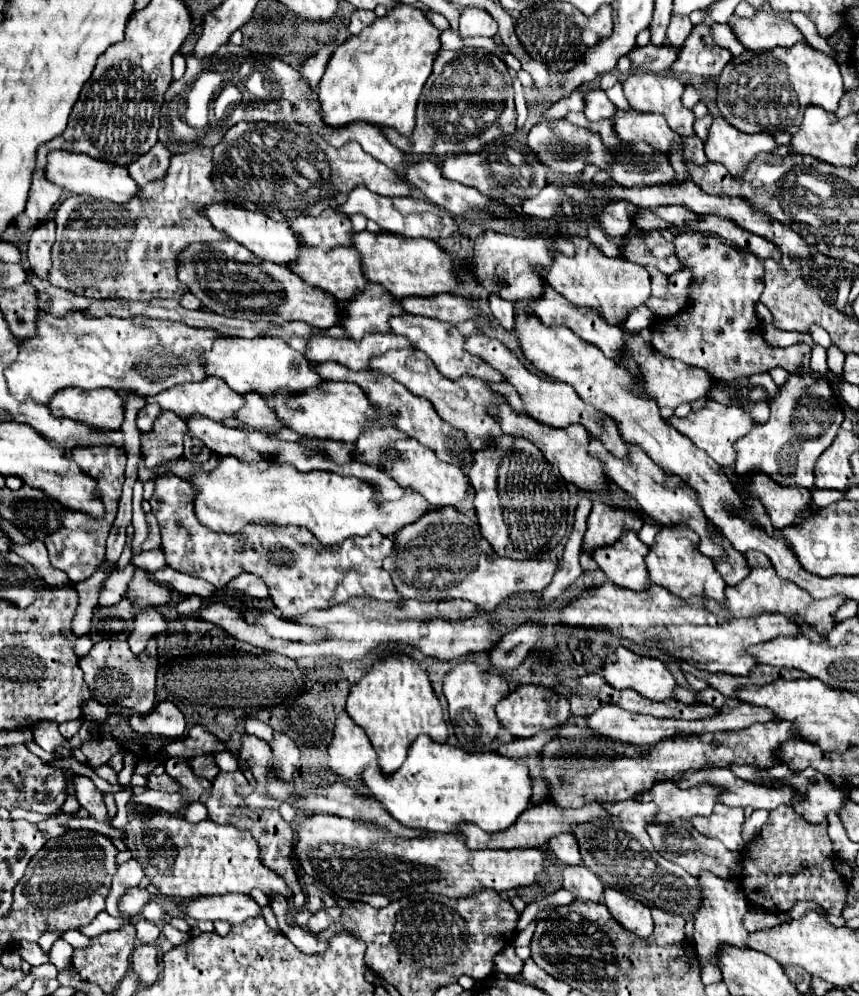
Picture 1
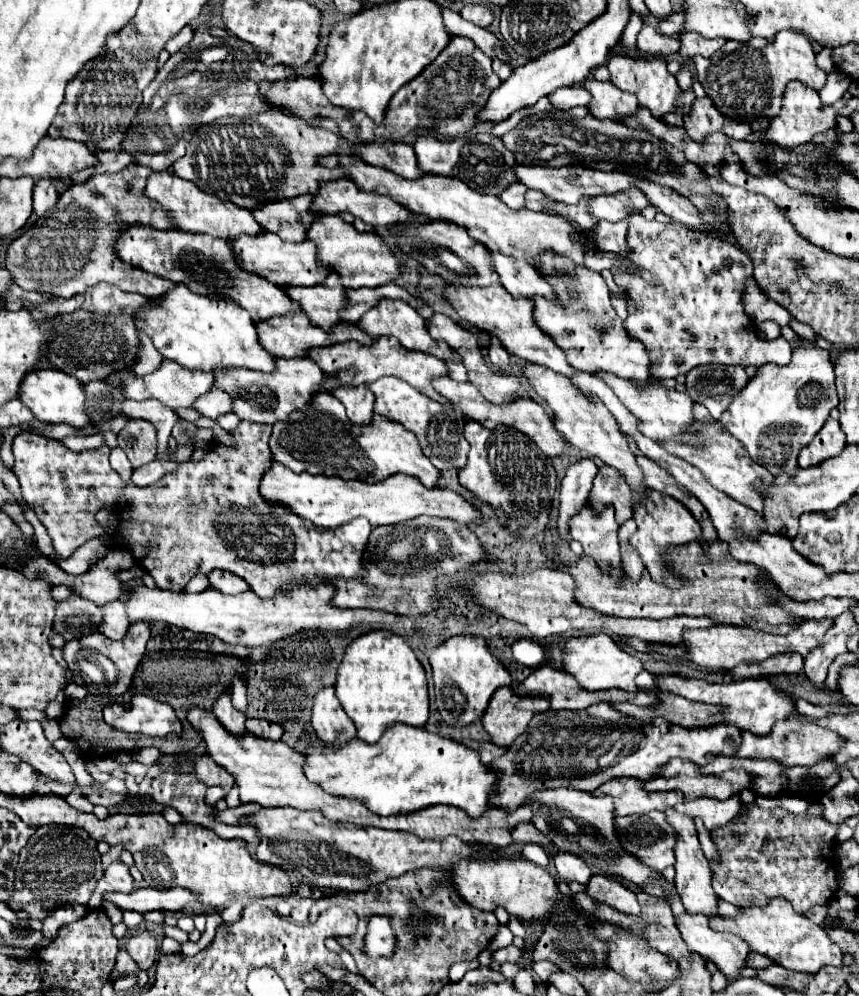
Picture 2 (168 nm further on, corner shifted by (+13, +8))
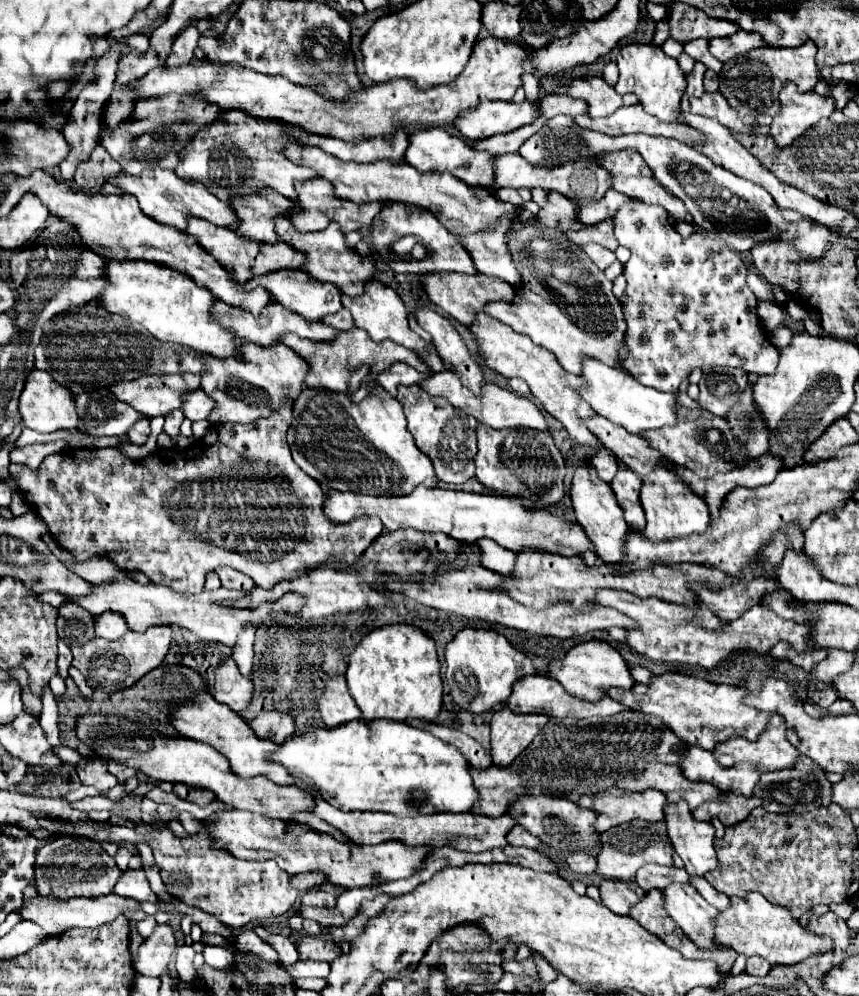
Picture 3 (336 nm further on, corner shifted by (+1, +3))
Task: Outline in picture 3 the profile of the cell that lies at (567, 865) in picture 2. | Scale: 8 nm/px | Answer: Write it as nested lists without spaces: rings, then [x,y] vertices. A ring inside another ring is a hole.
[[[571,852],[571,854],[565,858],[565,862],[567,862],[567,866],[569,866],[575,874],[579,874],[579,876],[589,876],[589,874],[593,874],[593,872],[597,870],[597,860],[595,860],[595,856],[591,856],[591,854],[587,854],[587,852]]]

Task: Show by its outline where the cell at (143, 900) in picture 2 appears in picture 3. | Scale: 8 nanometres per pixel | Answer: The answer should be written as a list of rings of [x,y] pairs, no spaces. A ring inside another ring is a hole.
[[[107,894],[107,896],[99,896],[99,898],[71,898],[67,902],[59,902],[55,898],[33,898],[27,906],[21,908],[21,916],[25,920],[31,920],[35,924],[39,924],[49,936],[51,934],[59,934],[65,932],[73,926],[77,928],[97,928],[105,922],[115,920],[119,914],[123,914],[125,910],[139,910],[140,904],[133,898],[117,896],[117,894]]]

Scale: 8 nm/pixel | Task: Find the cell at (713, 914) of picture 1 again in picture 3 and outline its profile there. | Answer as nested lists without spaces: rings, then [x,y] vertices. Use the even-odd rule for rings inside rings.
[[[683,800],[665,806],[665,822],[669,840],[673,842],[675,852],[681,856],[685,870],[691,876],[703,876],[717,868],[713,824],[693,820],[691,810]]]

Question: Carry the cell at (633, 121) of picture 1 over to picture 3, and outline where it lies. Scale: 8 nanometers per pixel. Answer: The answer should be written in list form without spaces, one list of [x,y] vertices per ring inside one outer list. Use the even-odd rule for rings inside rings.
[[[591,76],[585,80],[573,80],[567,88],[567,94],[573,98],[583,98],[589,104],[589,116],[591,118],[603,118],[619,110],[621,106],[639,104],[639,98],[635,94],[617,94],[613,86],[609,86],[603,78]]]

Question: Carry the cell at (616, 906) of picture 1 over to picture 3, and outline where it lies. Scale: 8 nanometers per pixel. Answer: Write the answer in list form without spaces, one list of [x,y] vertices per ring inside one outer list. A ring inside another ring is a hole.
[[[603,880],[599,890],[603,904],[615,914],[627,914],[645,896],[645,892],[635,882],[623,880]]]

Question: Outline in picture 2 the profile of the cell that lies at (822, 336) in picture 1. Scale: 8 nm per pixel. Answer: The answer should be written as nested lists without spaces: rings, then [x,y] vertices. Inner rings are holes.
[[[755,279],[747,281],[747,287],[743,287],[743,305],[747,315],[755,321],[777,321],[779,325],[789,325],[791,321],[791,313],[785,307],[779,307],[777,303],[771,303],[771,299],[767,299],[763,295],[763,291],[759,291],[759,287],[755,287]]]

